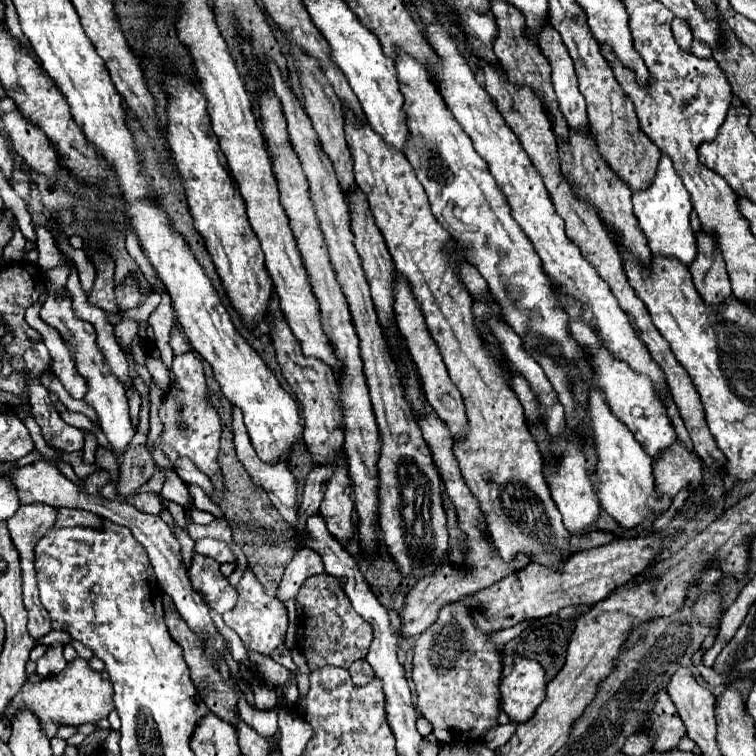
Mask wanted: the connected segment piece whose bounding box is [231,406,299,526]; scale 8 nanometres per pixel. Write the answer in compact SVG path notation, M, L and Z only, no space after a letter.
M237 406L231 408L231 428L233 428L233 444L235 444L235 452L237 452L237 458L241 460L241 464L245 466L245 470L249 472L253 484L257 484L259 488L263 488L269 496L269 500L273 502L273 506L279 510L279 514L283 516L285 522L289 522L291 526L297 524L297 518L299 518L299 510L297 510L297 482L295 482L295 476L289 468L289 464L283 460L283 462L277 462L275 466L271 464L265 464L259 460L257 452L253 450L253 444L249 440L249 434L247 434L247 428L243 424L243 414Z

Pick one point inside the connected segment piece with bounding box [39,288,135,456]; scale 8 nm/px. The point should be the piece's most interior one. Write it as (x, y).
(106, 394)

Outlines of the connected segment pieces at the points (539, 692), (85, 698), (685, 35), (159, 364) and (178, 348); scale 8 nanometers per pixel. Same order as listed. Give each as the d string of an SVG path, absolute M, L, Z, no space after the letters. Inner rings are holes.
M515 656L511 674L501 680L501 708L517 724L527 722L545 698L545 672L529 658Z
M75 658L57 676L45 678L41 682L25 682L7 704L5 718L13 720L19 710L29 710L39 716L41 730L49 738L55 738L59 726L81 726L85 722L99 722L101 718L107 718L113 710L113 684L99 672L91 670L87 660Z
M677 18L673 20L673 34L675 34L677 44L679 44L683 50L689 50L689 48L691 48L693 34L691 34L689 24L685 24L685 20L677 20Z
M147 358L147 370L153 376L153 380L157 382L157 386L161 390L169 388L169 370L163 364L163 360L155 360L155 358Z
M173 330L171 332L171 346L173 346L173 354L185 354L185 352L189 352L189 344L181 336L179 330Z

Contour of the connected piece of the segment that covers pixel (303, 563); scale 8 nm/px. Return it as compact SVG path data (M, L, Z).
M301 548L299 552L295 552L291 564L285 568L283 580L281 580L279 588L277 588L277 598L281 602L287 602L287 600L295 598L301 584L309 576L315 576L315 574L321 574L321 572L323 572L321 556L311 548Z

